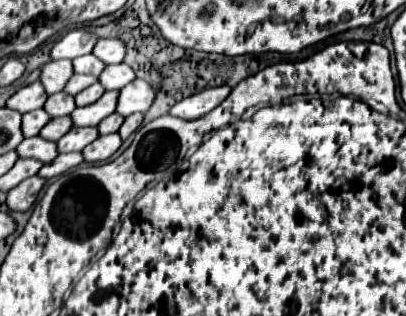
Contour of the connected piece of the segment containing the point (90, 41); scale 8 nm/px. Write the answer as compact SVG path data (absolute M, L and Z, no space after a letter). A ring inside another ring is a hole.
M73 29L61 41L53 45L51 57L53 59L75 59L75 57L91 53L95 43L97 43L97 35L85 29Z

